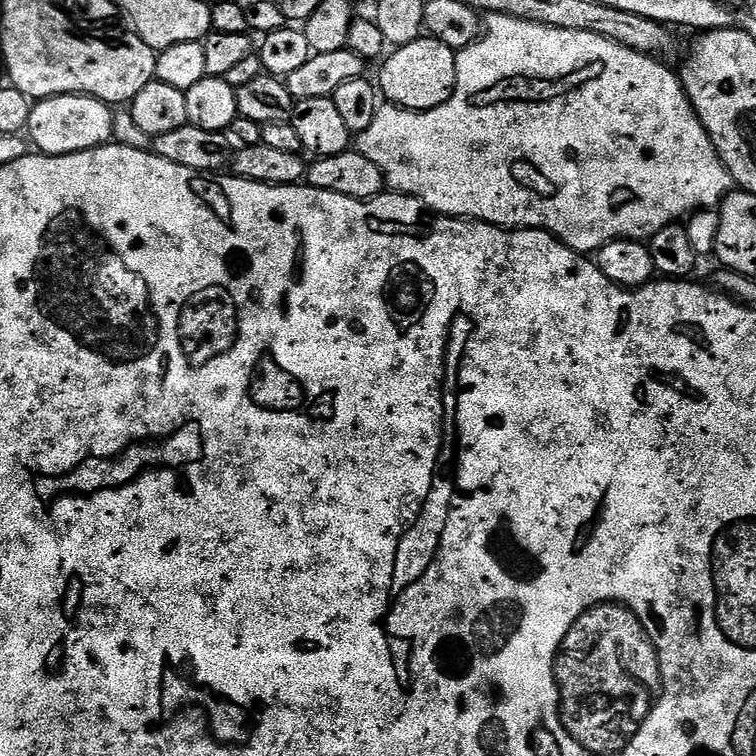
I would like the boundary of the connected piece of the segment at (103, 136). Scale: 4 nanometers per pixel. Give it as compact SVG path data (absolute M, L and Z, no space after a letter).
M51 96L33 103L26 136L31 147L46 156L85 152L112 140L112 113L109 105L93 96Z

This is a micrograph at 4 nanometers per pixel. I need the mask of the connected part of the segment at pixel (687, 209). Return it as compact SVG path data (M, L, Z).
M506 14L489 15L486 28L480 39L457 51L454 94L445 104L429 112L408 112L385 103L374 114L374 122L370 122L370 126L355 137L355 151L370 158L374 166L382 169L389 189L418 198L425 208L441 216L482 220L499 228L543 228L551 236L557 236L565 246L581 254L595 253L596 249L611 240L647 241L666 225L697 210L715 209L728 195L734 184L728 167L720 161L707 130L692 109L679 75L673 69L671 72L666 65L658 64L656 56L645 56L642 52L630 50L593 32L547 28L534 22L510 18Z

